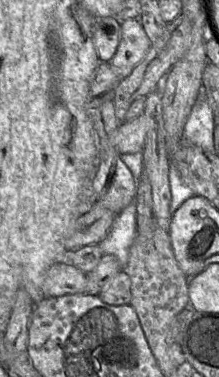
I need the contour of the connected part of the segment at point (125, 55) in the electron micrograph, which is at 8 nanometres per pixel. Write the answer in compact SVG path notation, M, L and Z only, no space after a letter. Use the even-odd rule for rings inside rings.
M138 19L121 22L121 38L111 62L120 77L129 76L149 51L150 41L141 22Z

